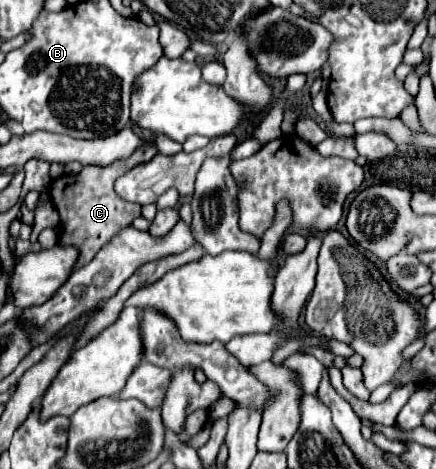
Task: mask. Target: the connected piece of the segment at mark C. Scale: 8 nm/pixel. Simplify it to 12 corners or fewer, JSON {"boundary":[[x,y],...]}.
{"boundary":[[145,144],[109,166],[89,164],[51,182],[63,232],[89,264],[141,216],[113,182],[151,160]]}

